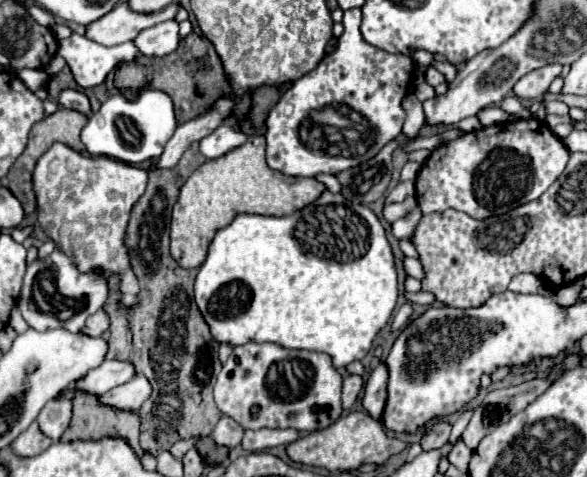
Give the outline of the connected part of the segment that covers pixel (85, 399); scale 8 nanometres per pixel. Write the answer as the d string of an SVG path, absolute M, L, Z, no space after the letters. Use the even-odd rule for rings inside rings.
M78 391L74 397L74 415L70 427L64 431L62 441L72 439L100 439L100 437L126 437L136 455L142 455L138 445L140 415L136 411L120 411L100 403L98 395Z

